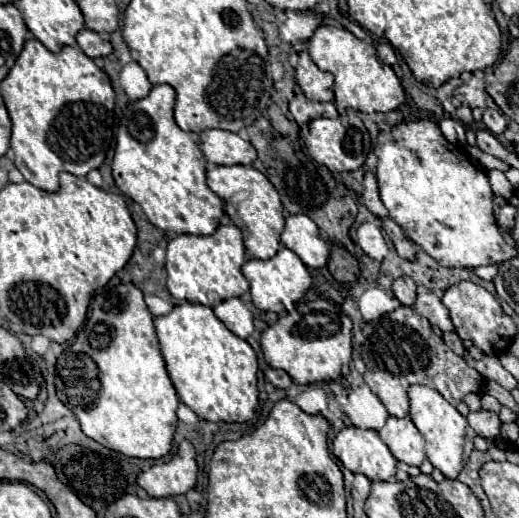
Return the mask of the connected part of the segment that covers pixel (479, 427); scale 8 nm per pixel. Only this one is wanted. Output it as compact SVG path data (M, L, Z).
M479 410L479 412L469 412L467 416L469 420L469 426L485 440L491 440L499 434L499 428L501 428L501 420L495 412L489 412L489 410Z

